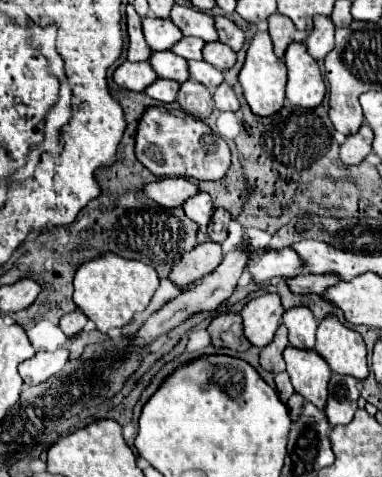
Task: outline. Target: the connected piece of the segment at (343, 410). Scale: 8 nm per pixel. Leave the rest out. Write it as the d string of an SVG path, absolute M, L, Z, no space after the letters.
M332 373L326 403L326 417L330 425L346 425L348 421L352 421L358 409L358 397L360 397L358 379Z

